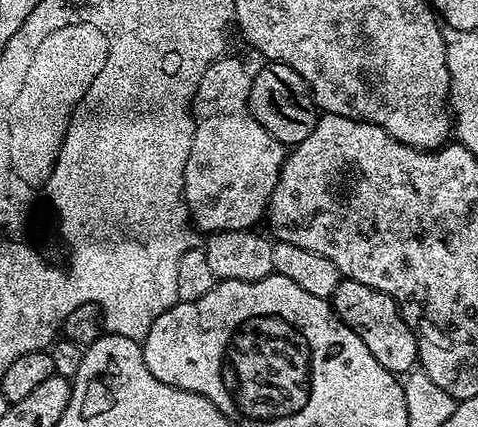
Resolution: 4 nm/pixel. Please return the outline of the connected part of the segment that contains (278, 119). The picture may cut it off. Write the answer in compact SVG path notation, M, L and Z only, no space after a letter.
M275 62L261 63L260 69L255 69L250 86L248 105L256 121L278 142L285 146L301 144L310 138L310 130L314 130L318 119L316 102L308 84L290 66Z

